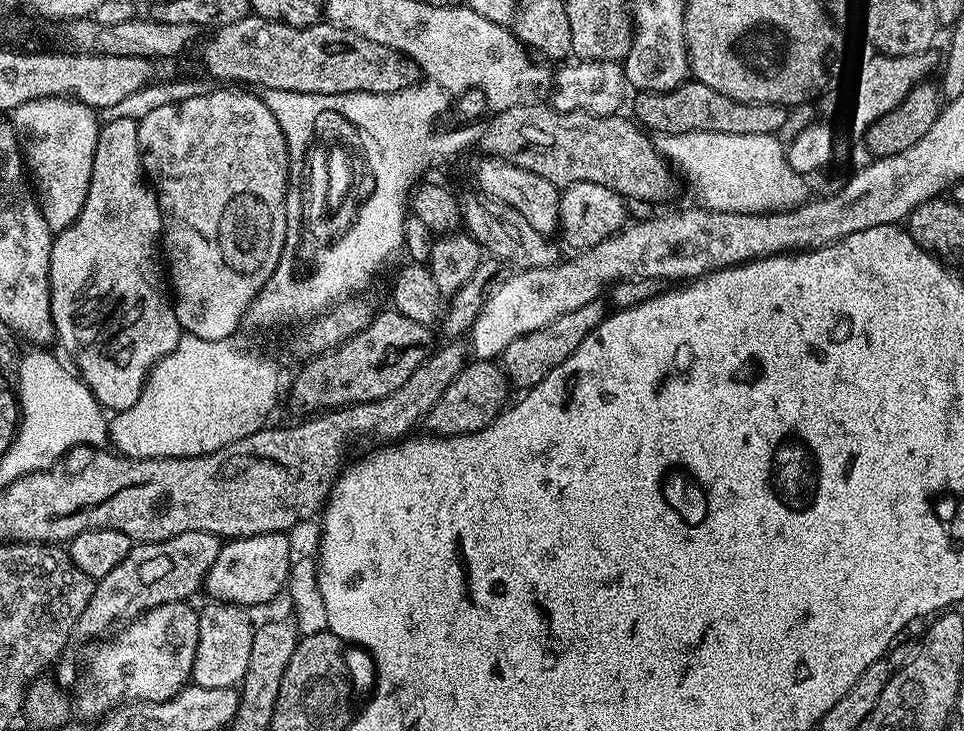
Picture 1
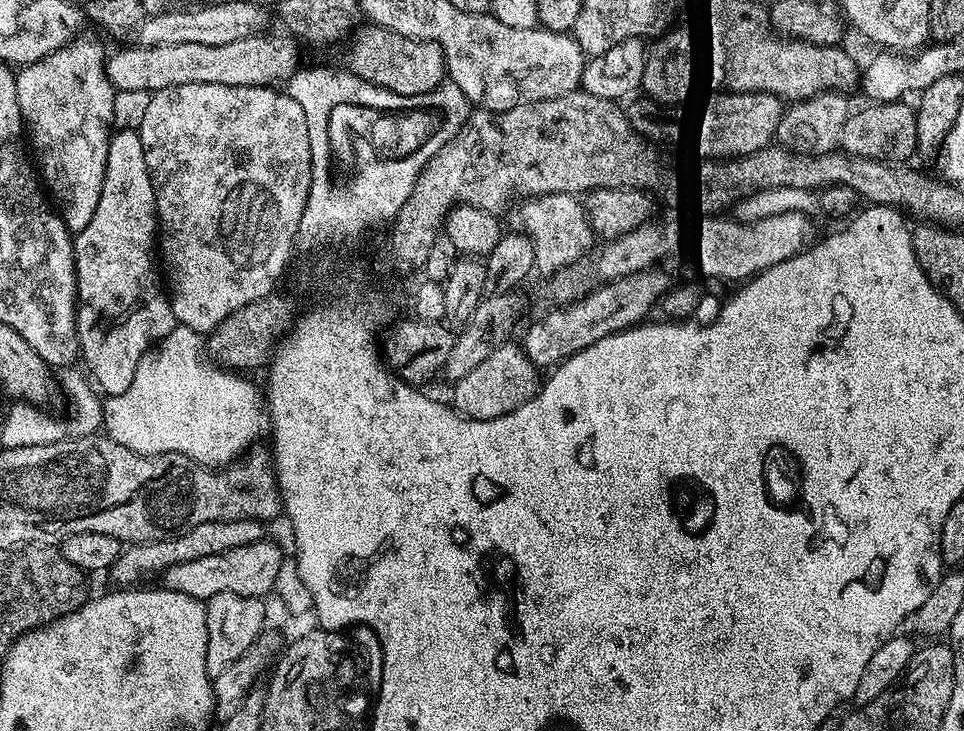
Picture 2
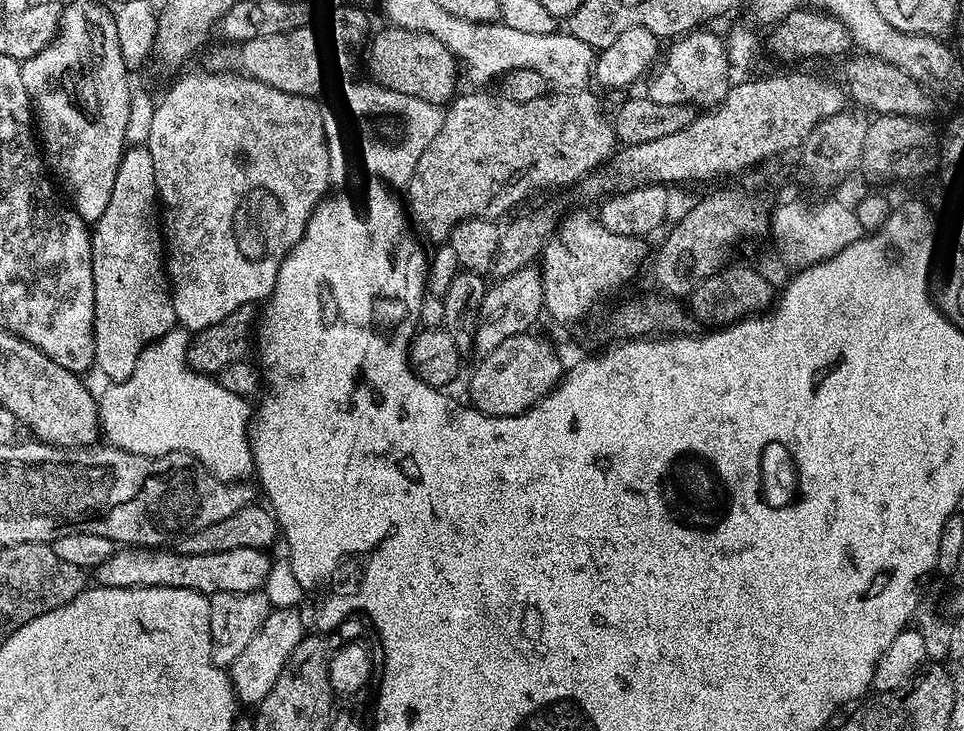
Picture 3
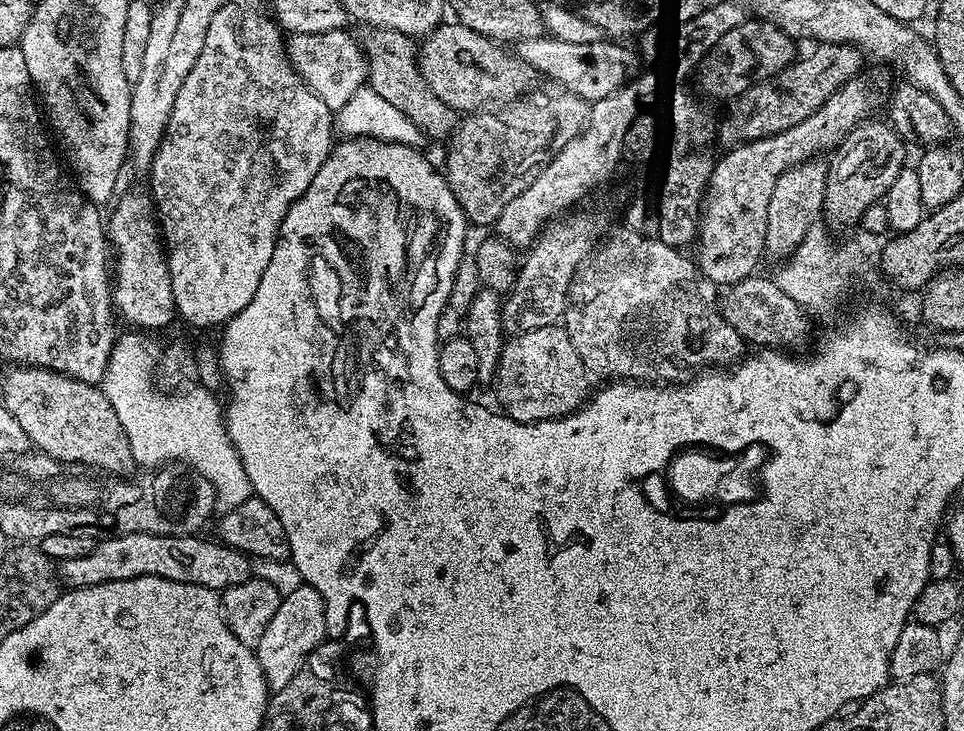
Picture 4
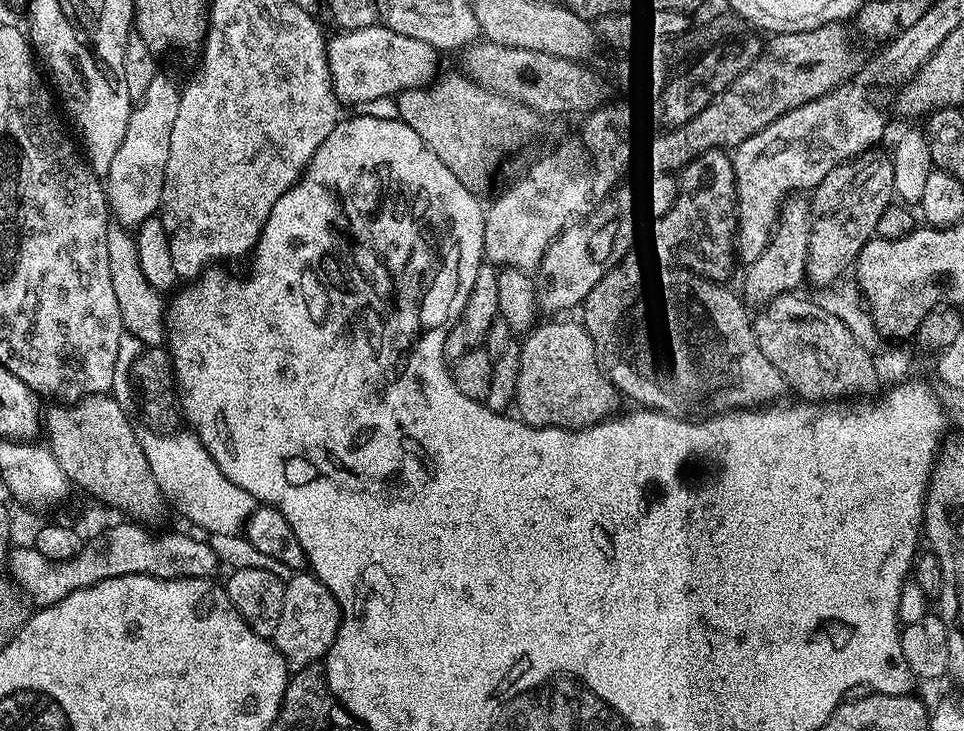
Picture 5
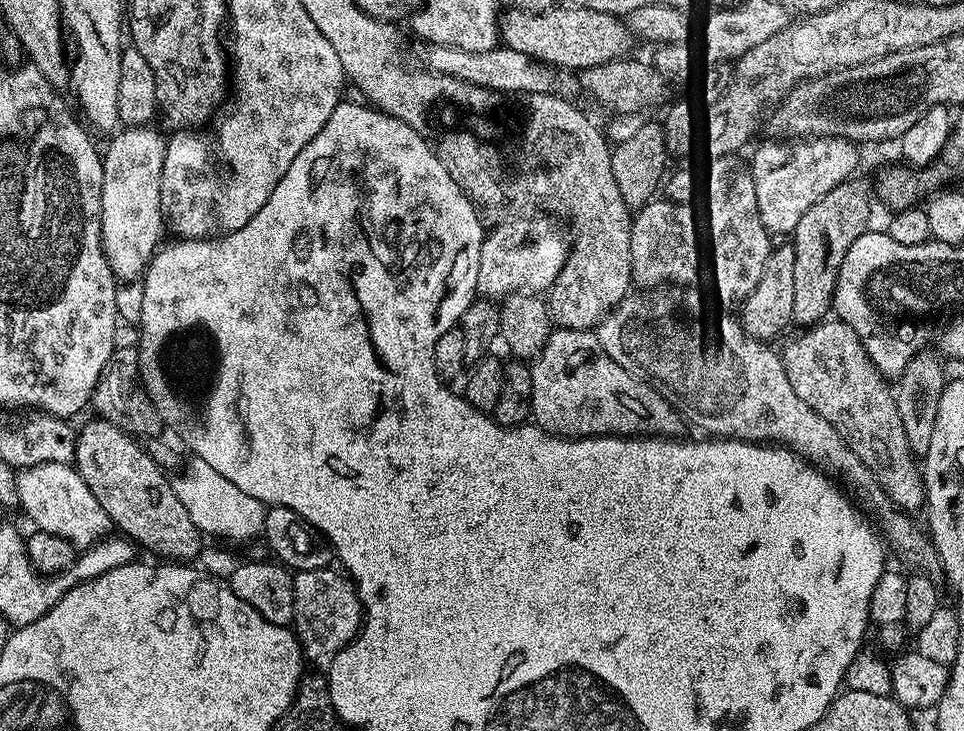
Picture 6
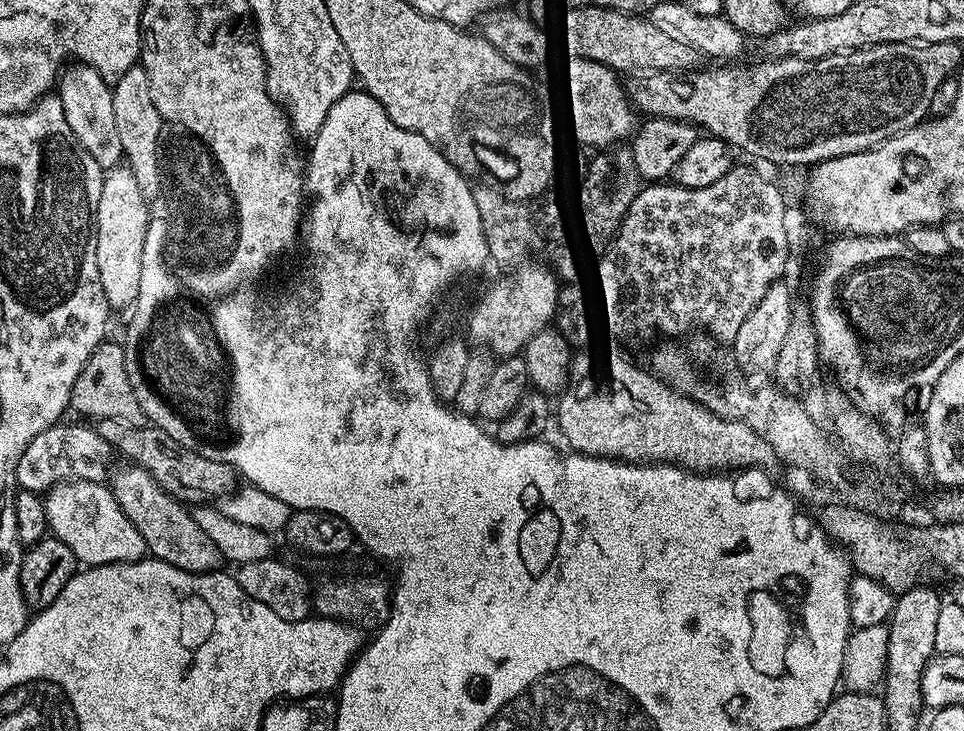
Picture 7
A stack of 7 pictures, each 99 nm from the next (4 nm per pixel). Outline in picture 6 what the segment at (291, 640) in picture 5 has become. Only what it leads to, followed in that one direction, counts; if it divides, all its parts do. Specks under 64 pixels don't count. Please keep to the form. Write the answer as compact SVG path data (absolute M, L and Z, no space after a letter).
M329 566L318 570L302 570L292 578L294 590L294 614L292 624L300 647L309 661L324 660L336 655L360 635L360 626L364 623L365 605L361 604L356 585L343 571L335 572Z

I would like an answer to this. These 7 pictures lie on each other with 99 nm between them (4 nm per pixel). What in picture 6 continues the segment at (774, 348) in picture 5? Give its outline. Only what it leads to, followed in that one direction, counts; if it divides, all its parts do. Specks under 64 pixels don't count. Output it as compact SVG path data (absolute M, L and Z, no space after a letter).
M828 318L823 321L820 321L819 324L811 325L802 329L799 329L798 333L796 333L794 336L790 337L784 344L784 346L780 348L781 358L783 365L785 367L785 370L788 374L788 380L790 380L790 383L796 391L797 396L800 397L800 399L808 404L814 412L817 412L817 414L820 414L822 418L827 420L832 427L835 428L836 432L838 432L839 436L843 438L847 446L862 460L862 462L867 466L867 468L870 469L872 472L872 475L875 477L877 485L879 486L879 489L882 488L884 490L883 495L892 501L895 506L900 508L901 511L914 514L915 511L920 509L920 511L923 509L923 506L925 505L925 498L924 498L924 482L923 482L923 475L921 474L921 471L919 470L919 467L914 464L914 454L909 446L909 442L906 441L906 432L903 429L902 425L902 418L898 415L898 406L897 406L897 400L895 391L891 388L891 385L889 384L889 381L887 380L887 377L883 376L881 372L873 366L872 360L869 358L869 356L865 352L865 348L861 344L861 340L858 338L857 334L854 333L854 330L851 330L850 326L846 326L843 320L839 318Z

